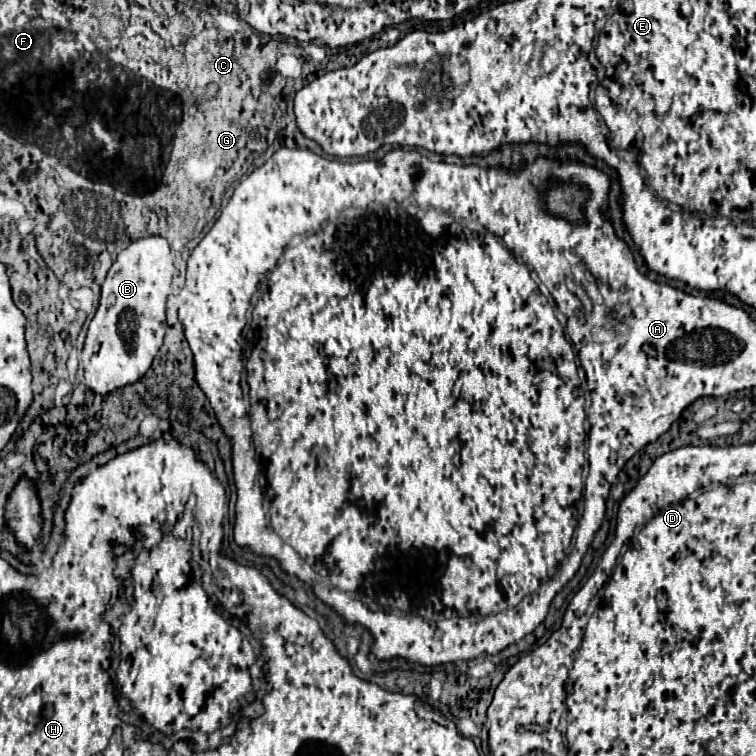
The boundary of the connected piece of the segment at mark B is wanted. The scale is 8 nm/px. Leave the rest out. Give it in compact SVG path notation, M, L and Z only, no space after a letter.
M161 235L133 241L113 261L101 285L101 301L91 319L81 357L85 383L95 393L107 395L117 387L135 383L151 367L165 337L165 301L171 293L173 271L169 243Z

